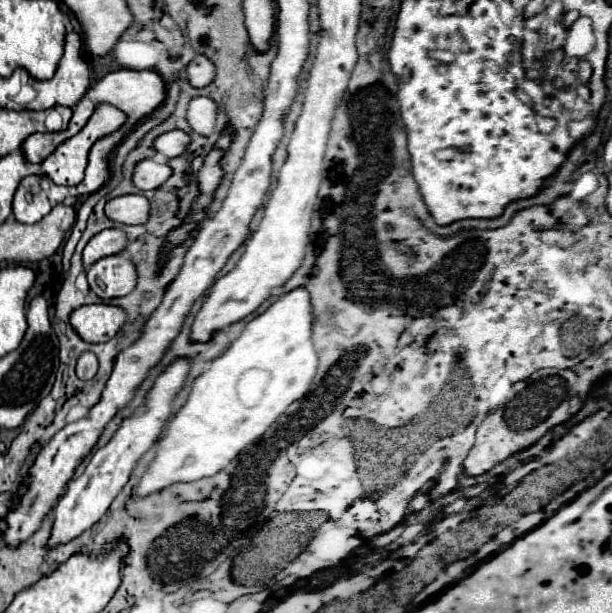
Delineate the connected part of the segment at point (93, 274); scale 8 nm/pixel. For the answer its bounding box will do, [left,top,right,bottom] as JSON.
[89,255,137,299]

